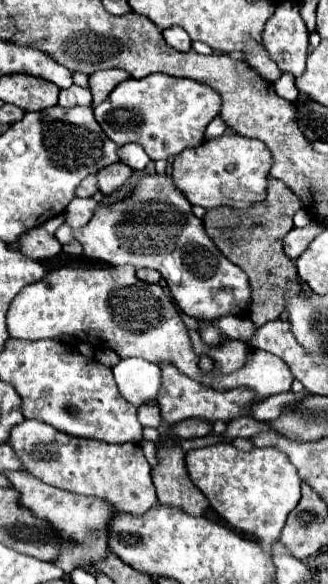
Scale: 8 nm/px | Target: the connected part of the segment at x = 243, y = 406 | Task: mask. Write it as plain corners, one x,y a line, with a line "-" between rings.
157,363
161,367
161,389
157,393
157,407
161,411
161,419
169,425
175,425
183,419
201,419
207,423
215,423
215,421
223,421
229,423
237,417
249,415
251,413
251,405
255,401
255,391
249,387
237,387
237,389
213,389
203,385
201,381
195,381
187,375
183,375
175,365
171,363

